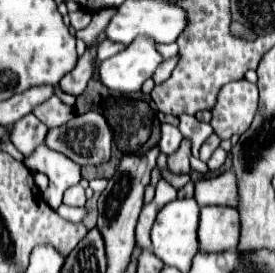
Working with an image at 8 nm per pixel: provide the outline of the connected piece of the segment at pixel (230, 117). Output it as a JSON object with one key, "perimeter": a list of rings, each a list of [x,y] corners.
{"perimeter":[[[234,81],[230,85],[224,85],[218,93],[218,101],[212,109],[212,121],[214,133],[220,139],[230,139],[232,135],[242,135],[258,107],[258,89],[256,85],[248,81]]]}

